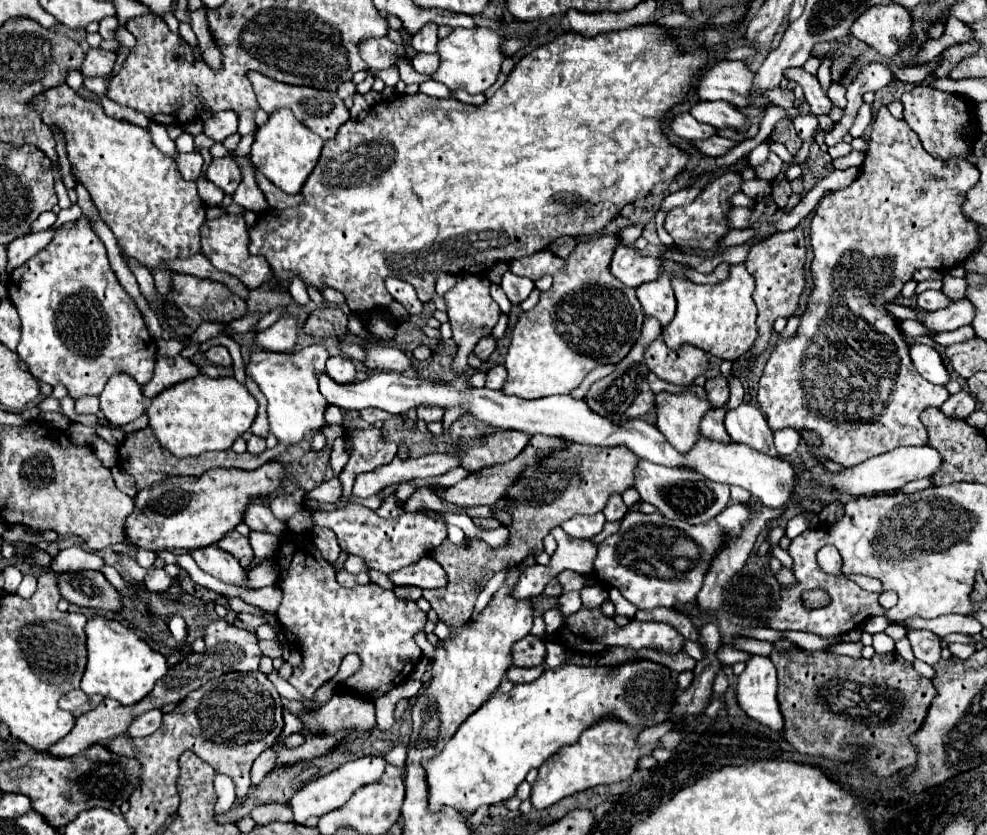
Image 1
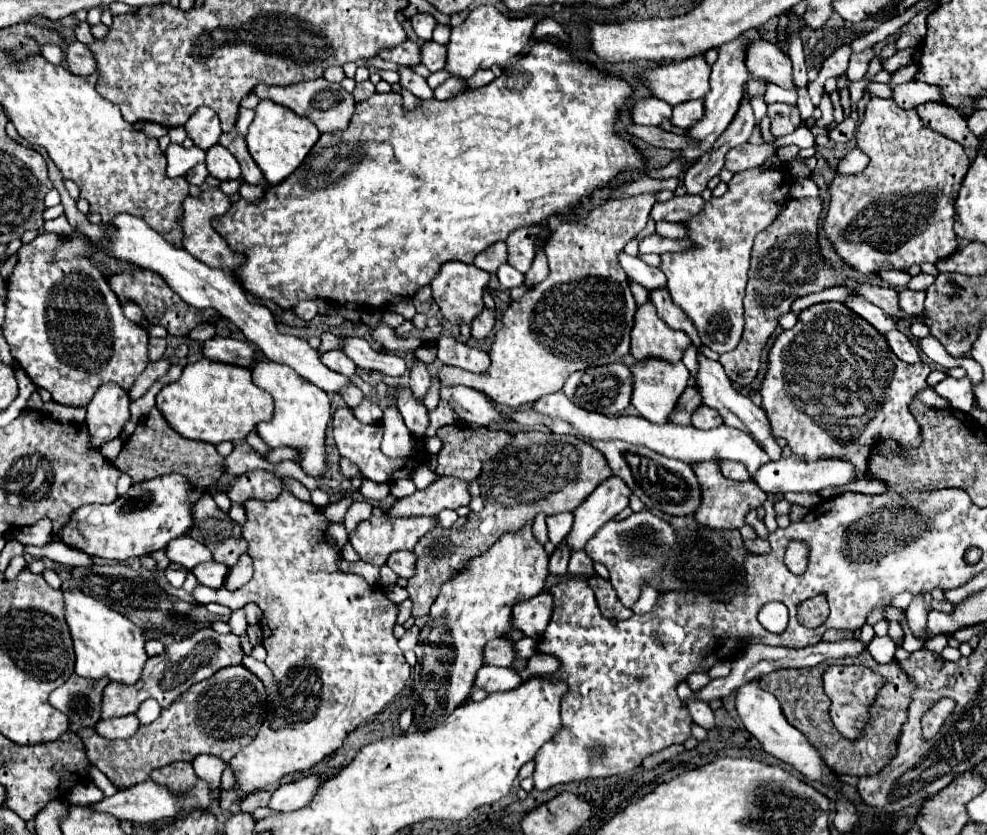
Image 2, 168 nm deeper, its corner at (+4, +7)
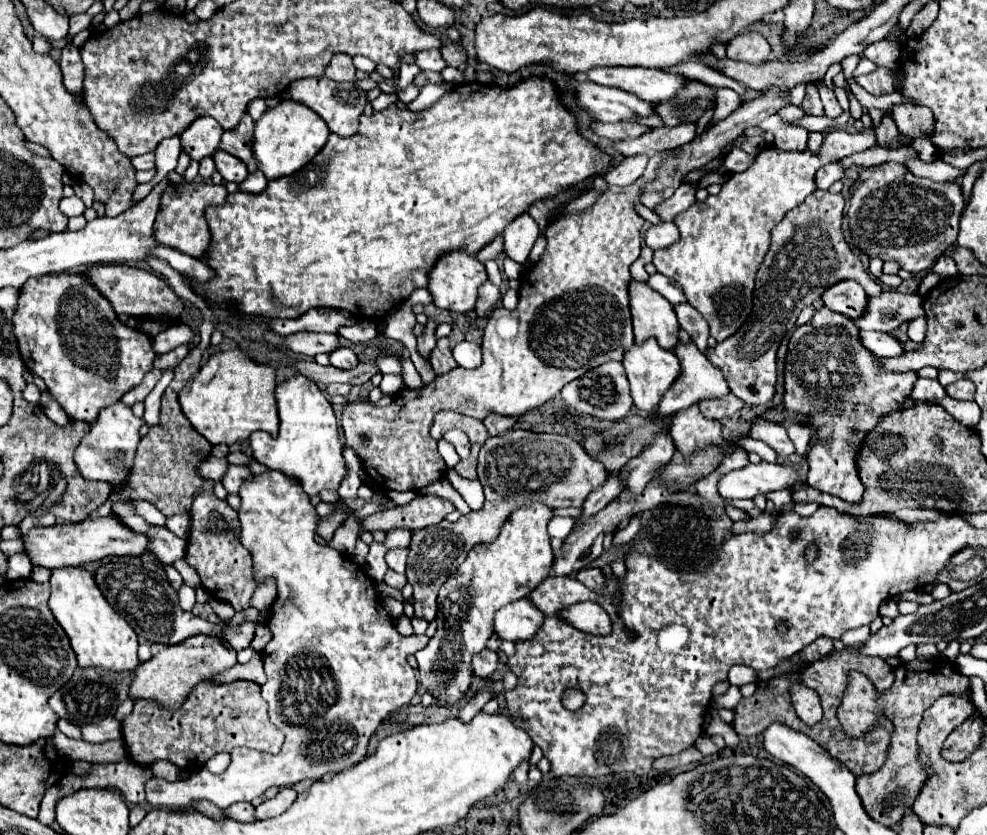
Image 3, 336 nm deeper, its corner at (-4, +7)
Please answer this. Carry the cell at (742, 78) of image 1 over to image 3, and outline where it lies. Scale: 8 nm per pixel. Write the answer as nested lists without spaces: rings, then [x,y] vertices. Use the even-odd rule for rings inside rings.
[[[597,67],[589,69],[587,77],[597,85],[623,89],[651,103],[663,103],[677,97],[689,83],[683,75],[645,67]]]

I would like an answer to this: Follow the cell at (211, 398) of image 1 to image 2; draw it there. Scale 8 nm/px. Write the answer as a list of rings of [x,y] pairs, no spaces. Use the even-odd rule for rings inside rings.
[[[205,357],[195,363],[185,365],[181,377],[175,383],[171,383],[159,391],[157,407],[161,409],[161,413],[165,415],[169,425],[179,435],[183,435],[187,439],[205,441],[211,445],[219,445],[221,441],[243,441],[255,429],[257,423],[271,421],[271,417],[273,417],[273,397],[253,385],[249,369],[239,367],[239,365],[225,365],[225,363],[209,361]]]

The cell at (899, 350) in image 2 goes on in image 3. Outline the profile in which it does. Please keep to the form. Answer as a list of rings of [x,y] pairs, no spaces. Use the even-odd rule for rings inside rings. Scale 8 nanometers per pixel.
[[[863,331],[861,333],[863,345],[877,357],[899,357],[905,353],[901,341],[889,333],[877,333],[877,331]]]

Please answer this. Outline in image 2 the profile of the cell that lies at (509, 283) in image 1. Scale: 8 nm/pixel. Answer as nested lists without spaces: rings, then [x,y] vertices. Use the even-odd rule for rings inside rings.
[[[503,263],[503,265],[497,269],[497,277],[499,277],[501,287],[505,287],[505,289],[523,285],[523,275],[521,275],[517,269],[513,269],[511,265],[507,265],[507,263]]]

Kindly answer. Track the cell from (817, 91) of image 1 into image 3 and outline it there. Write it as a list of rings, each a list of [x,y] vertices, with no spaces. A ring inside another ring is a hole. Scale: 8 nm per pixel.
[[[747,31],[727,43],[727,57],[749,65],[761,65],[771,57],[771,47],[761,33]]]

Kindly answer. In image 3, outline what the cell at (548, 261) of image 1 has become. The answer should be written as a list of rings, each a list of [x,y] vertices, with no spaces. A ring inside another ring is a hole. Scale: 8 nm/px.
[[[523,213],[513,223],[509,223],[507,229],[503,231],[507,257],[525,265],[529,261],[529,253],[537,241],[537,237],[539,237],[537,223],[533,221],[533,217],[529,213]]]

